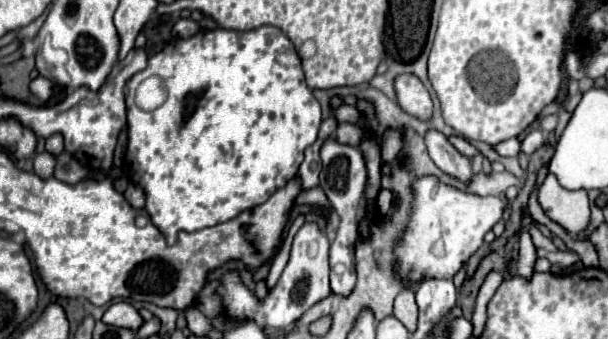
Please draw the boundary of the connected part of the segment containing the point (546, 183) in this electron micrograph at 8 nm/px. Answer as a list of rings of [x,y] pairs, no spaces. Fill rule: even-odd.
[[[547,174],[539,188],[539,204],[543,212],[563,226],[569,234],[577,236],[589,224],[589,198],[585,190],[563,188],[553,174]]]

